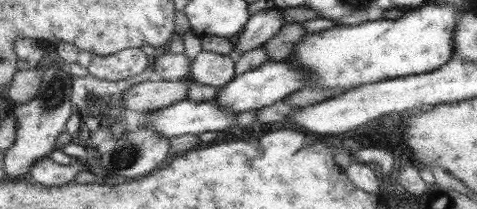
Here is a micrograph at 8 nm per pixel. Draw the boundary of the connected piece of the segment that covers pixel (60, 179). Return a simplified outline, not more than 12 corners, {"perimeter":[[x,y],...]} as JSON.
{"perimeter":[[49,158],[29,178],[47,187],[76,181],[83,165],[59,165]]}

